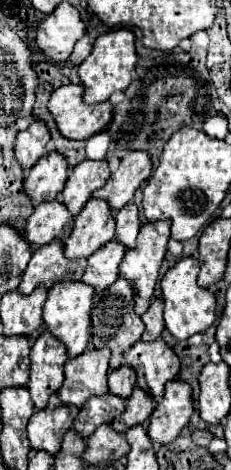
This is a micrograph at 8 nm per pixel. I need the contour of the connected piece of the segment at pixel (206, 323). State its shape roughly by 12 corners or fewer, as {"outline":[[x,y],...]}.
{"outline":[[199,260],[161,280],[165,328],[187,340],[215,322],[215,296],[197,284]]}

